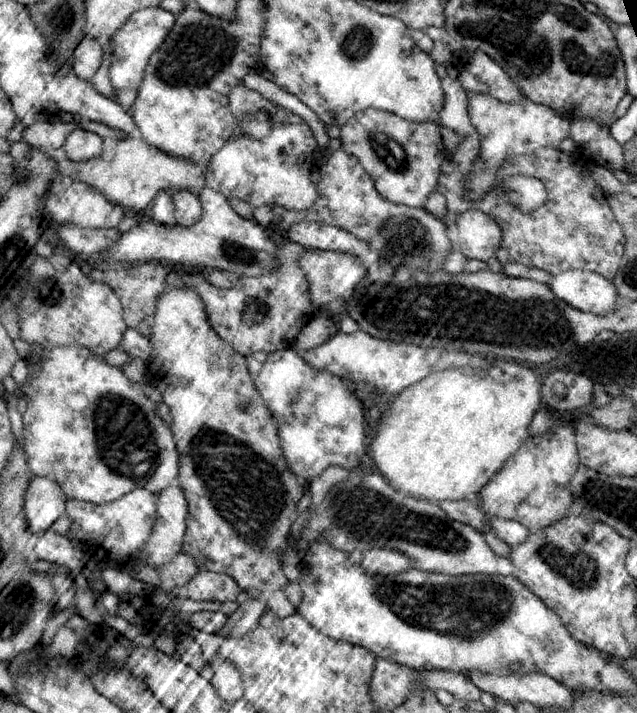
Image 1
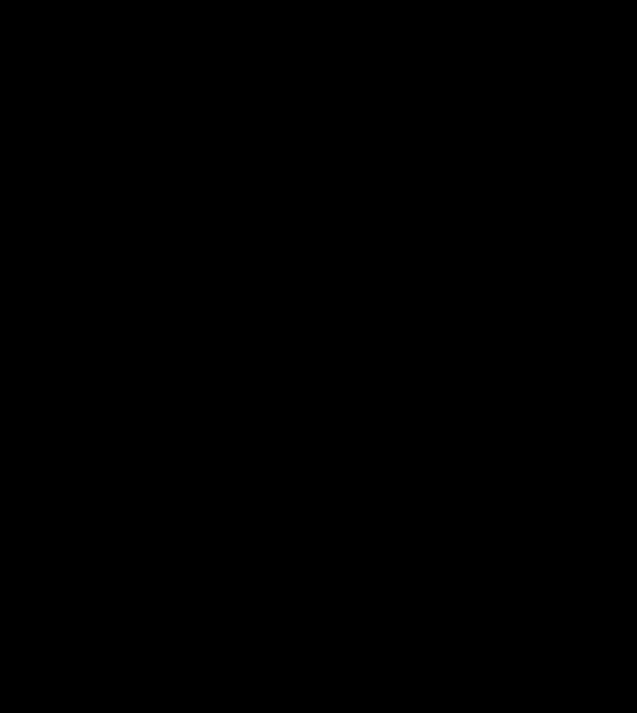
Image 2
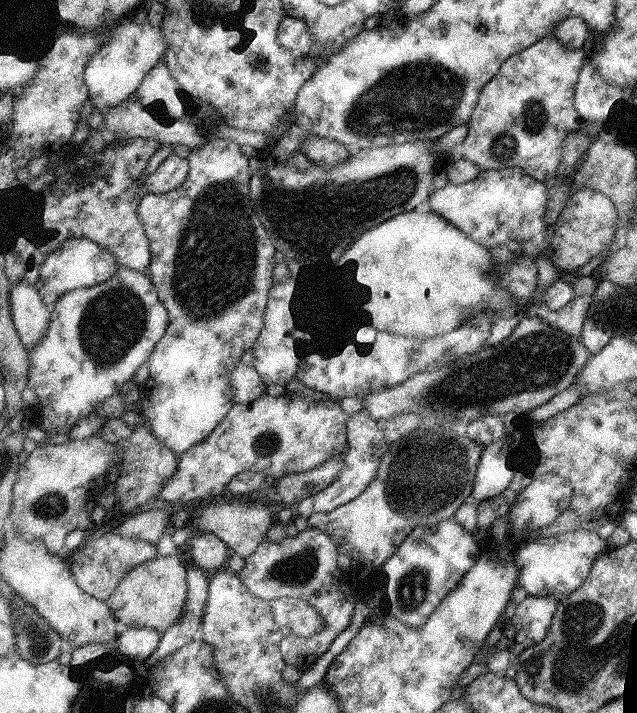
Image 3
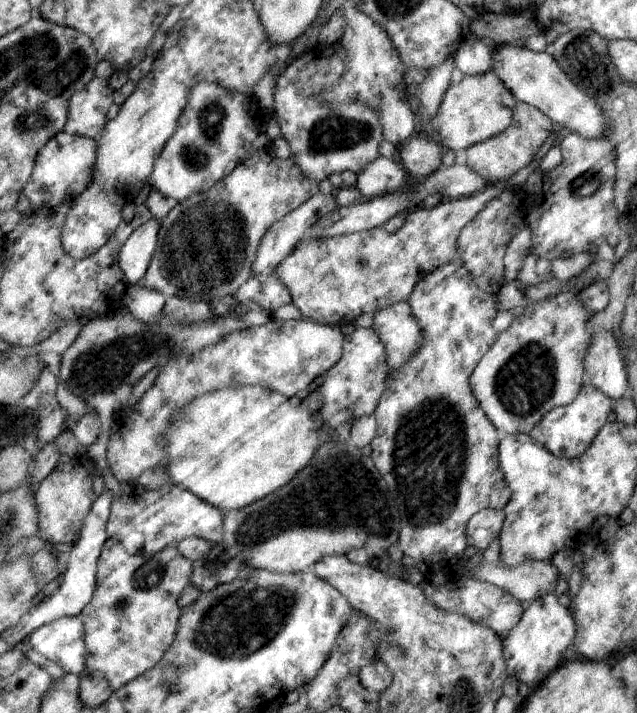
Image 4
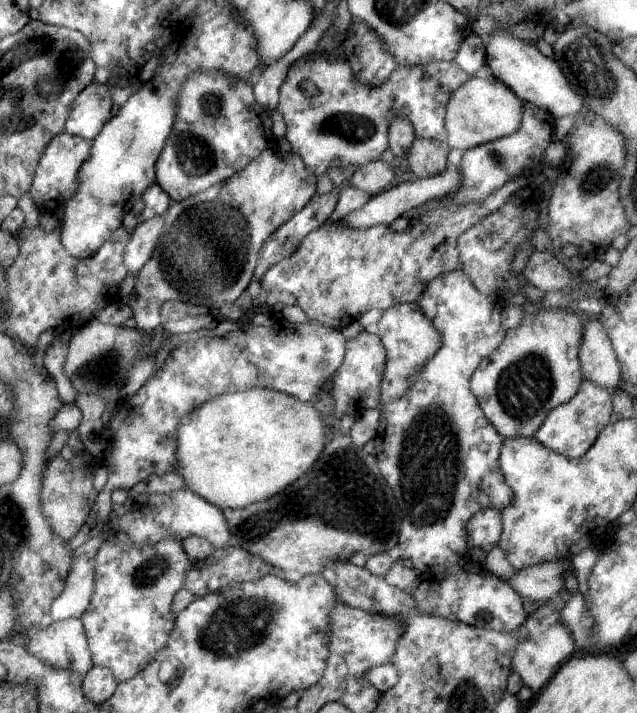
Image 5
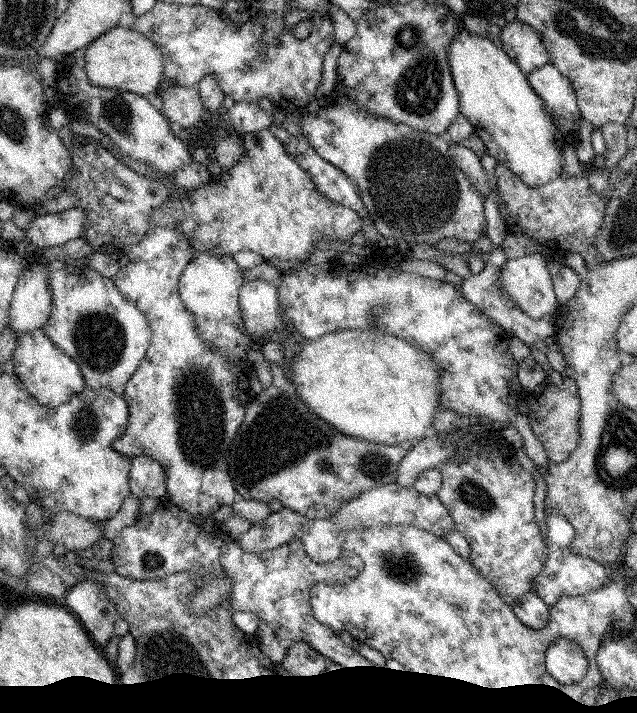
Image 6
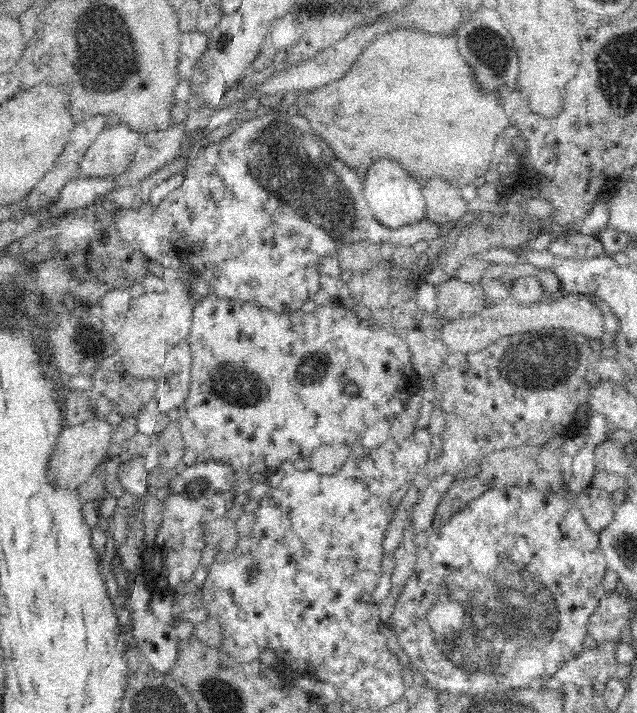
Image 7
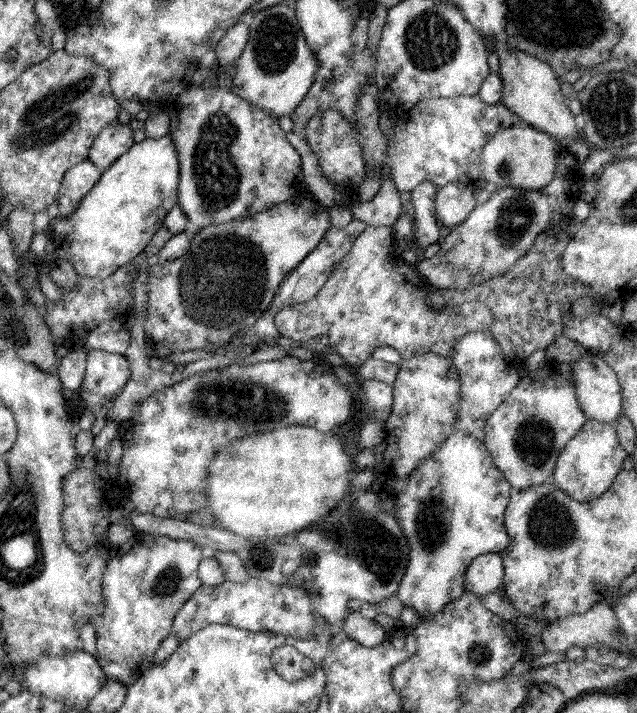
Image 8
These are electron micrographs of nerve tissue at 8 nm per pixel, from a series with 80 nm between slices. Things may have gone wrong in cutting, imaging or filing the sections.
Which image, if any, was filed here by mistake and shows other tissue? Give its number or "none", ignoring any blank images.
7

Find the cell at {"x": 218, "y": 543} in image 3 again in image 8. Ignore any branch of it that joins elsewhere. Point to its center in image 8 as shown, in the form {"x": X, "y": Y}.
{"x": 454, "y": 202}

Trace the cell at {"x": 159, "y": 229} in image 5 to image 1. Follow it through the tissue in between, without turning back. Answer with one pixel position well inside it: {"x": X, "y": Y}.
{"x": 479, "y": 234}

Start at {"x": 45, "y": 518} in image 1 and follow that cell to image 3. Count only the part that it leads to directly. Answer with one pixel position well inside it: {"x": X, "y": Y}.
{"x": 30, "y": 317}

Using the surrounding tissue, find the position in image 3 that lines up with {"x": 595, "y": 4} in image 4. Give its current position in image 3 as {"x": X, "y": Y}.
{"x": 17, "y": 688}

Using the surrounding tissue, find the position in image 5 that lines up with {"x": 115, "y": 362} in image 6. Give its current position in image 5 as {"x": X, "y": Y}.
{"x": 510, "y": 414}

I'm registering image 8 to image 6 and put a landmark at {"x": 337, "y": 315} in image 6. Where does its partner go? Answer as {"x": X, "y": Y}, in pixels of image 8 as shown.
{"x": 296, "y": 409}

